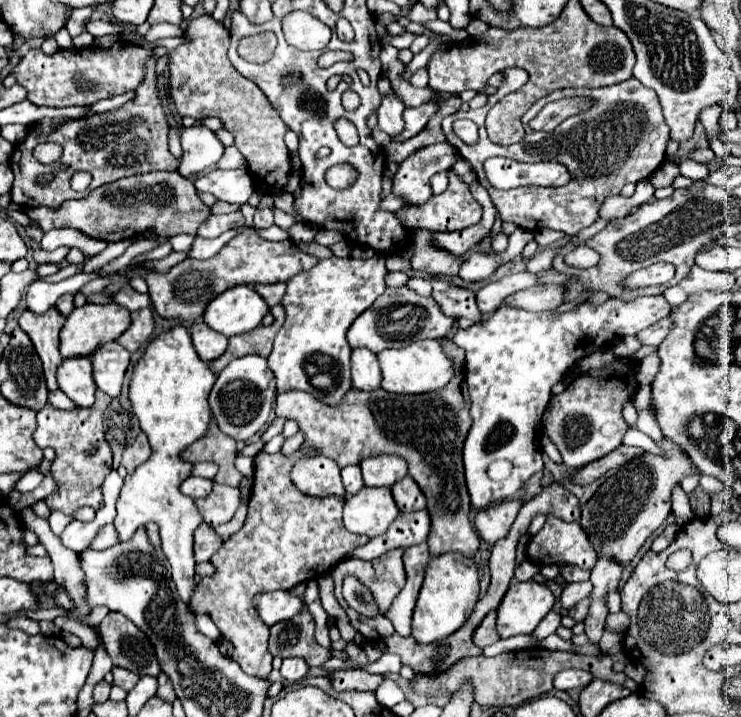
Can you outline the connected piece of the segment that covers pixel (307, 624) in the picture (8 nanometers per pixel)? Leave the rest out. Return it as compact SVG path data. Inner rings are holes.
M303 608L293 620L277 622L271 626L269 652L281 658L303 656L309 666L323 666L331 658L331 650L317 644L313 630L315 622L307 608Z

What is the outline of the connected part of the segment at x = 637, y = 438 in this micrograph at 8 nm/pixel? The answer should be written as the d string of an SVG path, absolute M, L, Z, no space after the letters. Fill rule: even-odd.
M629 428L629 432L625 434L623 444L627 444L627 446L639 446L639 448L643 448L643 450L651 452L651 454L663 456L663 450L661 450L661 448L659 448L659 446L653 442L653 438L649 438L647 434L639 432L637 428Z

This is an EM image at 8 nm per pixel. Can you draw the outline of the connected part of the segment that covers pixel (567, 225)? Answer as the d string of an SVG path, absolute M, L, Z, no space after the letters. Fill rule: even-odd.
M507 68L505 82L499 86L499 90L489 96L489 102L483 108L458 112L443 118L443 132L447 136L447 142L453 144L459 154L469 160L473 170L477 172L477 178L483 188L487 188L493 204L497 206L503 222L513 222L515 226L523 230L537 230L537 228L553 228L561 230L567 236L577 234L581 228L591 226L599 216L597 208L601 206L601 200L611 194L619 194L621 188L629 182L637 184L645 178L649 178L665 160L667 140L669 140L669 126L663 120L661 104L657 100L657 94L651 88L645 88L639 80L629 78L625 82L613 84L609 88L561 88L551 92L549 96L537 100L533 104L533 116L547 104L565 96L589 96L595 100L595 106L583 114L571 116L565 122L561 122L553 132L535 132L529 128L529 120L525 122L525 138L519 144L513 146L499 146L487 138L485 132L485 116L487 112L507 94L519 90L529 79L529 74L520 68ZM459 118L469 118L479 126L479 140L477 144L469 146L453 132L453 122ZM491 156L507 156L519 162L543 162L543 160L555 160L569 168L571 182L561 188L537 188L537 186L525 186L525 188L513 188L513 190L497 190L487 180L483 180L483 162Z

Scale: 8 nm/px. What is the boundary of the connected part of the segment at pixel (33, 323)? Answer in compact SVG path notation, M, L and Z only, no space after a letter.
M51 306L43 314L25 310L19 318L21 330L31 338L31 342L43 362L43 372L45 372L49 390L57 388L55 372L57 372L57 364L63 360L59 354L59 330L61 330L63 322L65 322L65 316L55 306Z

